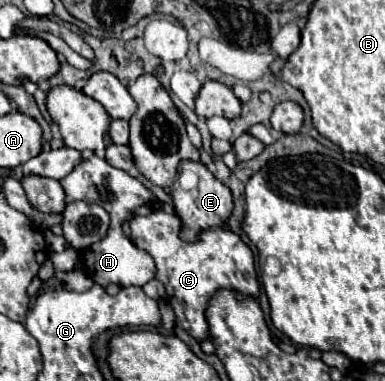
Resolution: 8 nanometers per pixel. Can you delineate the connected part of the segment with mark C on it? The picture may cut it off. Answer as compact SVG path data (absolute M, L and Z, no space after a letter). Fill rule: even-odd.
M154 211L146 217L134 215L130 221L130 239L136 247L148 251L154 257L156 279L166 287L166 295L176 313L178 327L202 343L209 337L209 327L204 317L208 299L222 287L258 297L256 265L250 247L228 227L212 227L200 231L196 241L184 241L180 237L182 227L184 225L178 215L168 215L164 211Z

